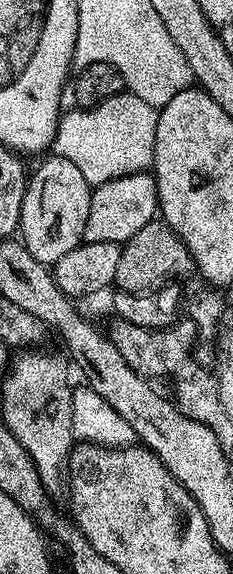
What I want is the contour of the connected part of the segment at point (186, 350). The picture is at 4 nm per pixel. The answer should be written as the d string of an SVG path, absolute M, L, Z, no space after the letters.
M119 318L113 319L113 324L106 328L108 336L118 346L118 354L126 358L126 362L139 376L153 378L152 376L169 376L172 379L172 388L176 391L174 403L182 414L194 418L210 418L210 412L200 412L196 404L196 370L194 366L201 364L195 355L192 355L192 343L196 340L198 329L195 320L191 318L177 319L170 328L143 328L134 326L134 322L126 322Z

